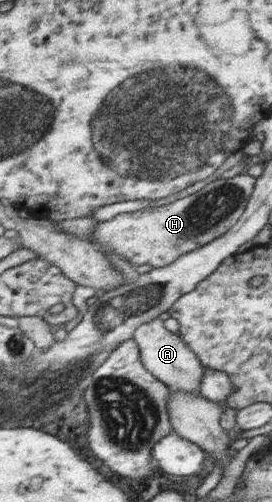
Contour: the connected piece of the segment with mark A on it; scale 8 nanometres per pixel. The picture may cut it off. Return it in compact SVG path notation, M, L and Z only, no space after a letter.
M155 318L150 323L142 324L138 334L133 338L140 346L141 357L144 365L161 382L164 382L173 391L193 393L198 397L200 394L202 378L206 371L197 353L184 341L180 333L171 332L166 326L163 318Z

